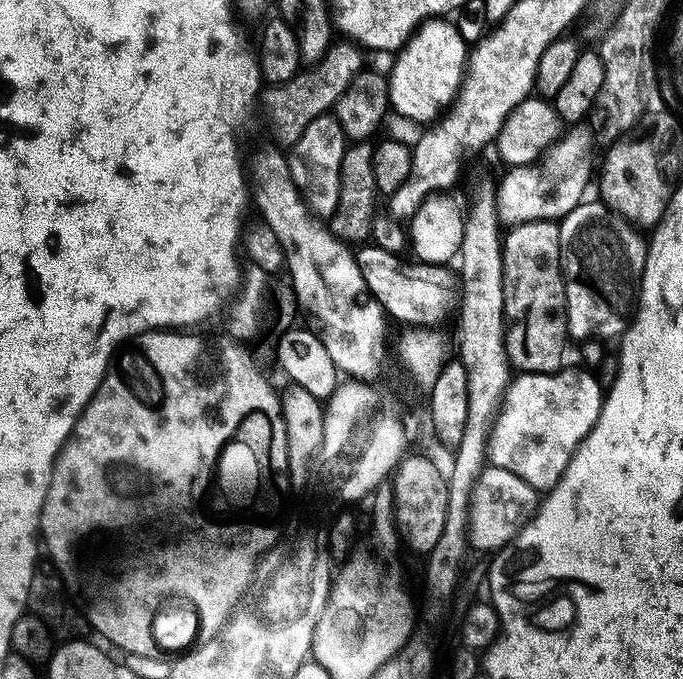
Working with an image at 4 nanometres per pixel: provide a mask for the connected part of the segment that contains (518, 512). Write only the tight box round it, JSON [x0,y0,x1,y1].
[468,466,539,554]

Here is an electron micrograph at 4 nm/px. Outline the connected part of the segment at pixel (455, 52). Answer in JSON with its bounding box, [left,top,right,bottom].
[387,19,469,121]

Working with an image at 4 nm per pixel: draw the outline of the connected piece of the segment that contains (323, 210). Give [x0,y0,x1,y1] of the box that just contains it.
[287,114,346,218]

